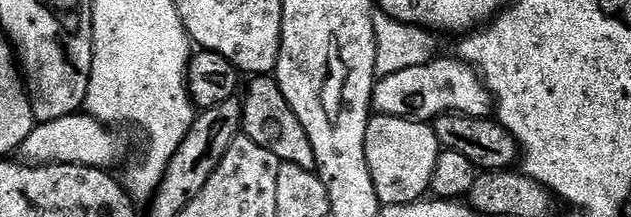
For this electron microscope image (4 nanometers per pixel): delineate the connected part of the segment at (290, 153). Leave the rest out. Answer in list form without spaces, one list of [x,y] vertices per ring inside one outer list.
[[[254,77],[249,82],[250,84],[247,87],[245,84],[244,98],[242,99],[242,131],[244,132],[245,138],[251,139],[256,145],[260,145],[264,149],[268,149],[282,163],[295,163],[297,167],[313,168],[314,150],[308,141],[304,125],[300,125],[296,113],[292,113],[292,109],[280,89],[277,78]]]

